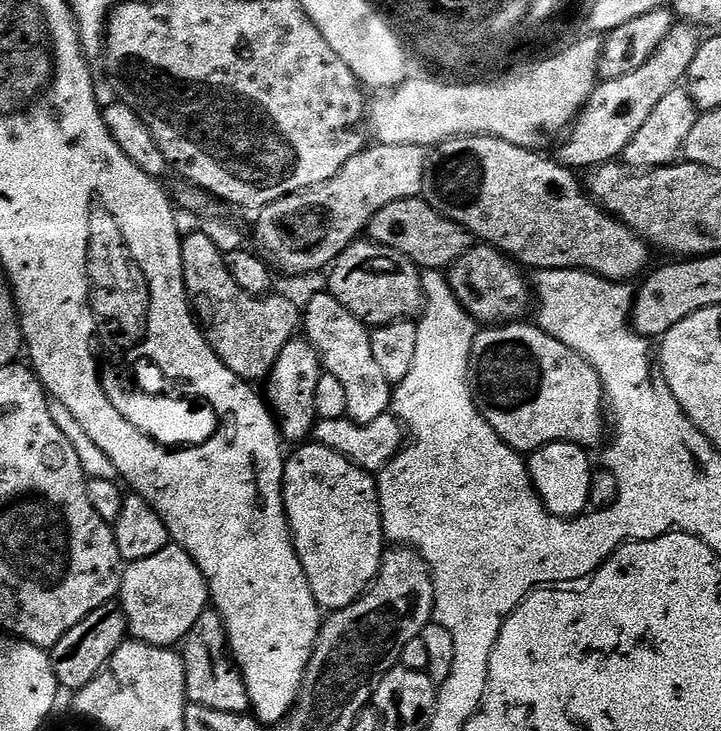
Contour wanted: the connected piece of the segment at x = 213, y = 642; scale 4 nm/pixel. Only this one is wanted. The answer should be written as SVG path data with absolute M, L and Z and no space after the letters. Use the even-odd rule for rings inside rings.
M206 610L200 615L183 641L182 655L189 704L206 706L206 710L222 710L222 714L245 714L251 709L248 687L230 655L228 631L219 612Z

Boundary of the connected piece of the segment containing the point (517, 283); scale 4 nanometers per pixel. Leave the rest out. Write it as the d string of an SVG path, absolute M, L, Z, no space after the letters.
M473 246L447 269L448 284L458 302L473 320L484 326L499 326L519 321L530 304L530 284L524 281L521 265L491 246Z

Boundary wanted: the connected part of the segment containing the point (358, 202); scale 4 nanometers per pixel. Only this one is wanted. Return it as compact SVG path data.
M379 142L373 145L373 148L372 145L365 147L364 151L350 158L330 182L290 194L259 209L257 216L260 217L256 220L259 251L277 273L304 276L319 268L327 269L351 244L356 243L382 206L390 206L390 202L399 200L414 200L423 193L424 175L430 159L425 149Z

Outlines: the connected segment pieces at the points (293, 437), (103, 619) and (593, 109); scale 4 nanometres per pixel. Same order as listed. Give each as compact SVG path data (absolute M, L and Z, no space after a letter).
M293 338L278 354L278 360L274 362L272 372L266 381L266 400L270 405L276 423L280 429L280 435L292 446L299 446L309 439L316 431L316 406L314 394L318 391L318 378L322 374L320 356L314 350L314 346L307 338Z
M109 602L98 606L78 626L74 626L63 638L50 649L52 669L56 675L56 683L61 689L85 688L108 665L110 659L124 644L129 635L128 619L119 603Z
M684 22L677 23L662 46L658 46L655 54L641 68L634 70L634 74L597 83L592 97L584 103L584 109L567 133L568 141L560 148L559 163L573 170L595 170L601 165L619 161L626 146L630 146L630 138L638 134L646 118L650 118L654 106L658 106L664 95L670 94L670 90L678 87L687 77L690 62L694 62L694 54L698 54L700 49L701 39L701 33L695 27Z

